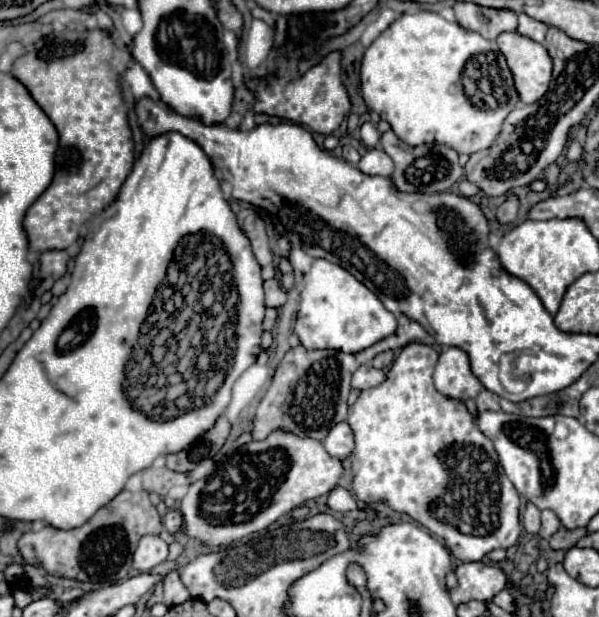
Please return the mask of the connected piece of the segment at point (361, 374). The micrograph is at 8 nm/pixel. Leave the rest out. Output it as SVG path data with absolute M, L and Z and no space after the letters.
M360 366L352 376L352 388L368 390L368 388L380 386L384 380L386 380L384 370L376 370L372 366Z

